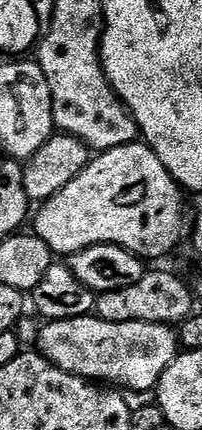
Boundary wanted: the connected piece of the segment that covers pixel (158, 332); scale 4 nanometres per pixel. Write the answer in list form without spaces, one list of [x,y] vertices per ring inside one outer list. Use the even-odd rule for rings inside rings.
[[[96,316],[46,321],[44,325],[37,342],[41,345],[38,346],[40,353],[51,360],[51,364],[94,384],[108,384],[126,391],[152,391],[179,353],[177,331],[173,326],[146,322],[115,324]]]

